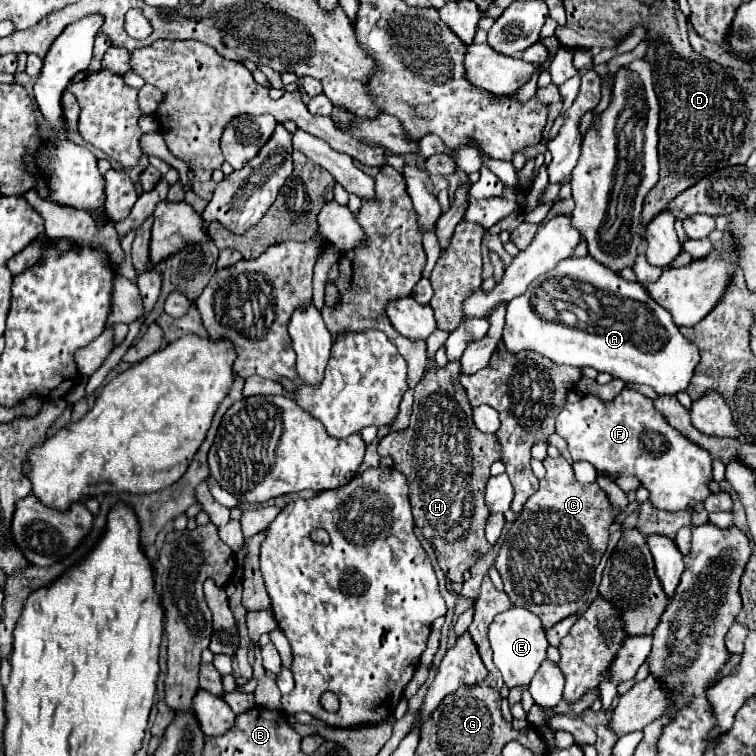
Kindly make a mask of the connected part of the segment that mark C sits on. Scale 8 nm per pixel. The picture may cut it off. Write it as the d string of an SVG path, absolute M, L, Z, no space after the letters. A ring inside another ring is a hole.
M562 455L556 459L546 457L542 463L546 475L504 535L496 569L512 605L532 611L540 617L542 627L550 629L564 617L578 615L594 601L594 571L608 547L608 529L620 509L610 505L598 483L580 485L574 479L572 465Z

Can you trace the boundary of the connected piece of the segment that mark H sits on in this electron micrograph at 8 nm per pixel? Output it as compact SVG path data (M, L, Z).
M452 361L440 369L434 365L414 389L414 411L408 429L390 433L378 443L378 453L392 457L392 469L406 477L414 523L432 543L438 565L448 581L462 581L462 573L492 547L484 537L484 527L490 515L484 503L484 485L490 477L490 465L498 461L498 441L494 441L494 433L482 433L472 423L472 407L466 401L466 393L458 381L458 371L458 361Z

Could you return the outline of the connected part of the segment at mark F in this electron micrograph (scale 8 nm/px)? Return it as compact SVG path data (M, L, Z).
M624 389L612 401L602 401L598 395L582 395L576 403L566 401L556 417L556 433L568 443L574 461L588 461L600 473L636 475L650 491L650 503L656 509L678 511L710 495L710 457L688 437L670 427L652 405L652 399L636 389Z

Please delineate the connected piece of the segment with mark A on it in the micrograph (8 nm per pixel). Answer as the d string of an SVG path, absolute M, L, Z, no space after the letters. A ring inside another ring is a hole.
M590 255L568 257L560 261L550 273L534 279L522 295L514 297L508 303L502 343L508 353L516 355L524 349L536 351L556 365L592 367L596 371L610 373L612 377L626 383L648 385L658 395L676 395L680 391L686 391L700 361L696 343L680 333L680 329L672 321L672 315L658 303L654 303L654 299L648 297L646 289L642 289L638 281L624 281L618 273L594 261Z

